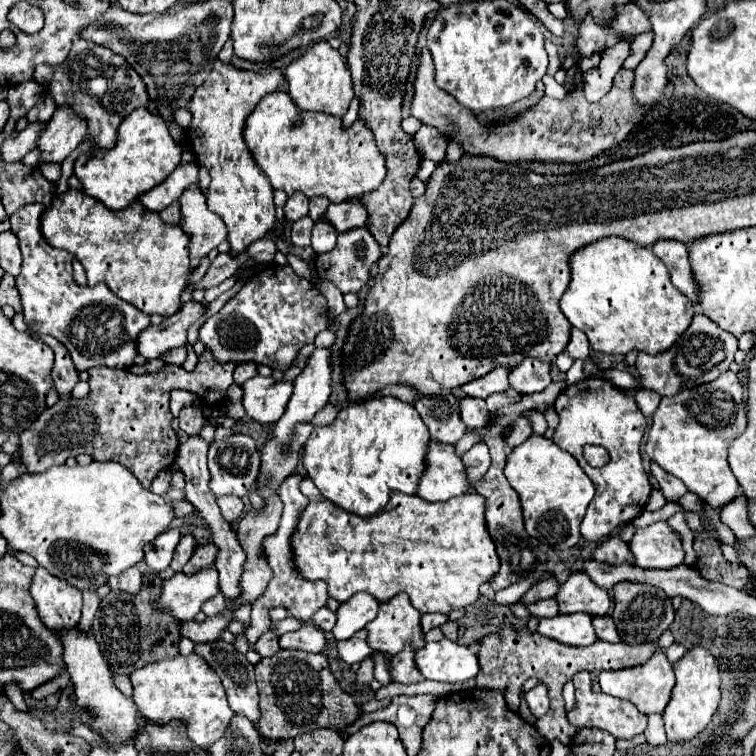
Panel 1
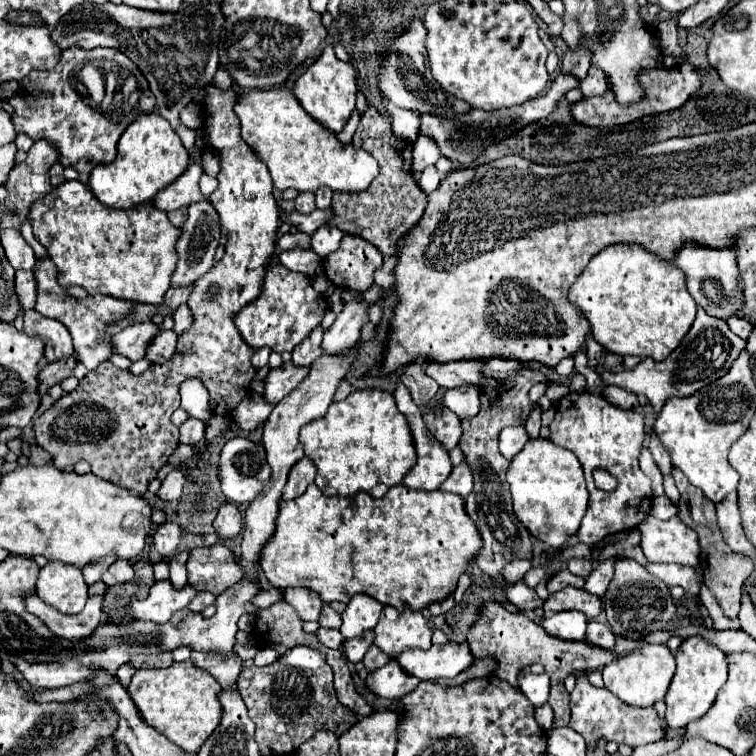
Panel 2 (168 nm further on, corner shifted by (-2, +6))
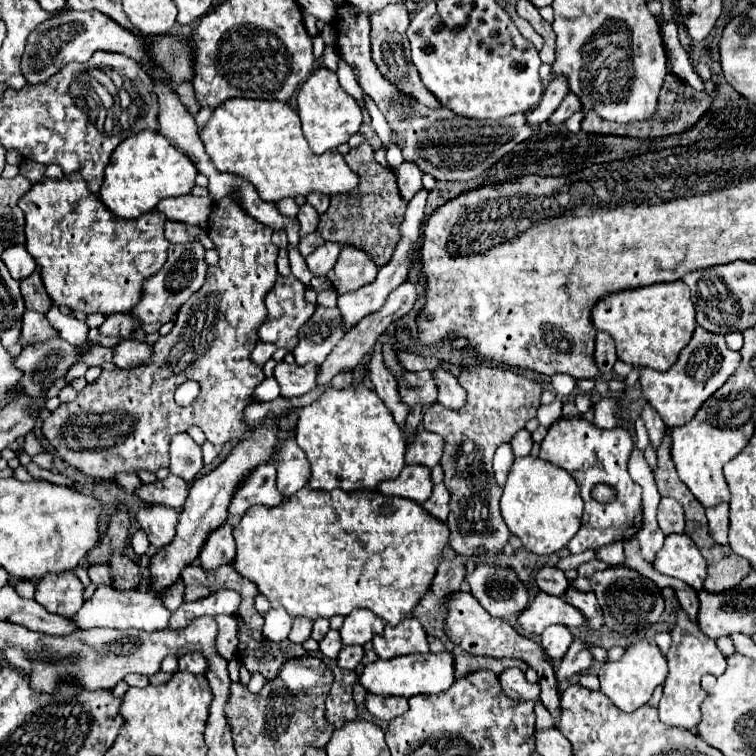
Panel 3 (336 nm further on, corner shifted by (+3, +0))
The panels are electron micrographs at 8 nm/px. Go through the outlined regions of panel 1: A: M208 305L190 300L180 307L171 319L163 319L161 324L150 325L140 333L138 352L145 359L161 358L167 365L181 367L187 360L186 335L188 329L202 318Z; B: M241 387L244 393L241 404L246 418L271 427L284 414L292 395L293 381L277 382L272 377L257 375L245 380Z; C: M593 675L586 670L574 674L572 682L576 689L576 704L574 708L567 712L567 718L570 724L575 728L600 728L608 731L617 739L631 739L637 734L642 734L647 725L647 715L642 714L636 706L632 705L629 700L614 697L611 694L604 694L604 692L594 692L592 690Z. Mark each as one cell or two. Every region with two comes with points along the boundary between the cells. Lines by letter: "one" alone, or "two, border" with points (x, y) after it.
A: two, border (186, 345), (174, 347), (160, 356)
B: one
C: one

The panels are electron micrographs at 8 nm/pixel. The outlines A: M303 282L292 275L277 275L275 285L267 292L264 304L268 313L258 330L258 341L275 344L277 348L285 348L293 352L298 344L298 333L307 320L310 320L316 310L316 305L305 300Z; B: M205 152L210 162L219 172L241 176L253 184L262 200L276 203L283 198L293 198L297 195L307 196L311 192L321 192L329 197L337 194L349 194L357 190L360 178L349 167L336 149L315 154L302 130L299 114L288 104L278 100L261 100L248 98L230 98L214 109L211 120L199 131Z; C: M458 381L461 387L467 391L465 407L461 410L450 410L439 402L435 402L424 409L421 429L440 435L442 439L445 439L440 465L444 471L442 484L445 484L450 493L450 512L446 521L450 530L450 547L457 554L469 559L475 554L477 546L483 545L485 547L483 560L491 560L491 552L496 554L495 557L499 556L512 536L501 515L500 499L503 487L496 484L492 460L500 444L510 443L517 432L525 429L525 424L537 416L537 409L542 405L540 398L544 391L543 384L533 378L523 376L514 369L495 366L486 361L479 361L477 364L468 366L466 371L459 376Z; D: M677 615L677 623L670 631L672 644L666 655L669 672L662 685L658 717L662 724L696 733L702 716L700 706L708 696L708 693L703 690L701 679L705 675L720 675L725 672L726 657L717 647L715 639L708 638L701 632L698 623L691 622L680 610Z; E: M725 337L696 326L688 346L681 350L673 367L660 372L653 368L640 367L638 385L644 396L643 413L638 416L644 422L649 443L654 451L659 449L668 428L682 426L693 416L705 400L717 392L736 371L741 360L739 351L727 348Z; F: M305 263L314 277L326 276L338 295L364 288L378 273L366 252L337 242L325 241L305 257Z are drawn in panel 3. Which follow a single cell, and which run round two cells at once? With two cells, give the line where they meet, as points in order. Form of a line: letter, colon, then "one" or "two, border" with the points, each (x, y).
A: one
B: one
C: one
D: one
E: two, border (645, 404), (650, 405), (668, 427)
F: two, border (342, 245), (335, 260), (327, 275)

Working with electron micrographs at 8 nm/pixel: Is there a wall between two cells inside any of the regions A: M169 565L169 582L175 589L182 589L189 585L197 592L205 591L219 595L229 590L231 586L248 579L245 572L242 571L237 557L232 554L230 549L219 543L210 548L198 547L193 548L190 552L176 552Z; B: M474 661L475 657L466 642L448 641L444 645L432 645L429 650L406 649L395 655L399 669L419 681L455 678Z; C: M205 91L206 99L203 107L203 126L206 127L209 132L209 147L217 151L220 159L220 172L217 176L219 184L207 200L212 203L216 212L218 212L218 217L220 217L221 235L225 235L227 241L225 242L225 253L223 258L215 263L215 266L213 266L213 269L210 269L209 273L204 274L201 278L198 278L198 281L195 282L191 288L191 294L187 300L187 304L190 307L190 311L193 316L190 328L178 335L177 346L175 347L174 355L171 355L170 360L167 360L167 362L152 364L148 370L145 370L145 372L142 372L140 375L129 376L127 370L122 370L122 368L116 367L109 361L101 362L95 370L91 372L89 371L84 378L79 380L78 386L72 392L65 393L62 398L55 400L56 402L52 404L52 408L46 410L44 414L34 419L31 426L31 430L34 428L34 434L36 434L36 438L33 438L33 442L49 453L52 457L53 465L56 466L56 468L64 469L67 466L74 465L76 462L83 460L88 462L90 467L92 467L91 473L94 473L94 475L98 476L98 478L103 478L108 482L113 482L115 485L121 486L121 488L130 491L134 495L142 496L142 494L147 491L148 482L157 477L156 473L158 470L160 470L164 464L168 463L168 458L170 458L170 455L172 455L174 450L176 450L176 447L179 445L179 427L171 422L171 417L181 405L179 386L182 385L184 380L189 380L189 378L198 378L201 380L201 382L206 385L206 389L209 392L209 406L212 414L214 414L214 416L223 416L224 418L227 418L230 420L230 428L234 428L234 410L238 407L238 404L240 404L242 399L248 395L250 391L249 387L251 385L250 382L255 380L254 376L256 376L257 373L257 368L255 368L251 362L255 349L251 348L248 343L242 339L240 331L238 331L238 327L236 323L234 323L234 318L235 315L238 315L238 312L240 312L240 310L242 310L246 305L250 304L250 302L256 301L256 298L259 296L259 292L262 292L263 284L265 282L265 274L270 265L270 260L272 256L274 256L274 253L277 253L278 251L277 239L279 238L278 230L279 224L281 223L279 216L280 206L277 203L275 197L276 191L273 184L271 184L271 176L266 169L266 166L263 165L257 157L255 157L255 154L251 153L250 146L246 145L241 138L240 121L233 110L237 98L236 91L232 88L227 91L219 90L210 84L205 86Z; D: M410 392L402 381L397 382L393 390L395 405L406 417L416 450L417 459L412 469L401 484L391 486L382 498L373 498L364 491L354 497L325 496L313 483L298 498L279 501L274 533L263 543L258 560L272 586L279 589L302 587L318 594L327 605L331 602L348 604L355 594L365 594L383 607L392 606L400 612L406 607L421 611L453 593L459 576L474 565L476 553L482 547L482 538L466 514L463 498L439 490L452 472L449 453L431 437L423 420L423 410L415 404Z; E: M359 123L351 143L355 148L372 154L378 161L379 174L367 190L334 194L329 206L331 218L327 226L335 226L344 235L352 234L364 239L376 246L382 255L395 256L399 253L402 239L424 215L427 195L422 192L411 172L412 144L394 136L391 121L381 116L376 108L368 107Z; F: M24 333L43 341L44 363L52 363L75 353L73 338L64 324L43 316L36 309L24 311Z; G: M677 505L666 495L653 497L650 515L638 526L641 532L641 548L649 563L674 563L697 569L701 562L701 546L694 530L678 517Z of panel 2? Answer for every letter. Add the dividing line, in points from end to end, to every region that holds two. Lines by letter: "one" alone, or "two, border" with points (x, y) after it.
A: two, border (189, 552), (185, 563), (188, 584)
B: one
C: one
D: two, border (402, 483), (417, 489), (438, 489)
E: one
F: one
G: two, border (650, 515), (662, 520), (677, 515)

